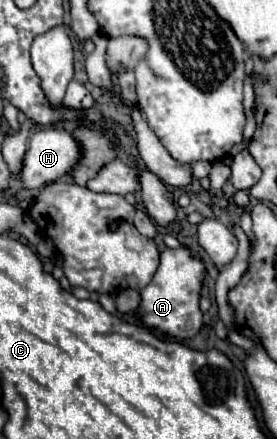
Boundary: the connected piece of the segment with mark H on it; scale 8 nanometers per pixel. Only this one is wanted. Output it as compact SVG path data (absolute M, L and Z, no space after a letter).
M40 129L30 137L18 181L26 189L42 189L68 175L74 163L78 163L78 143L70 139L70 131Z

